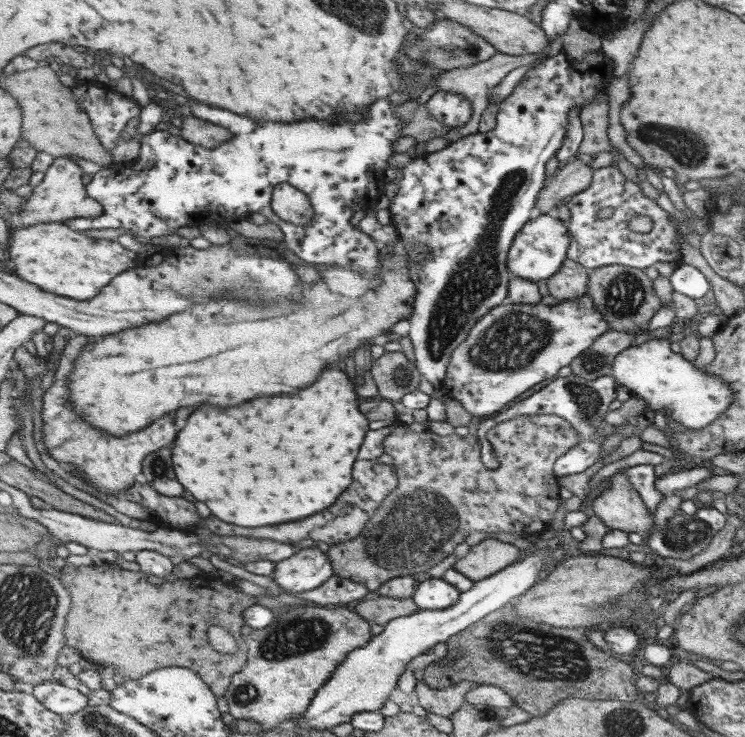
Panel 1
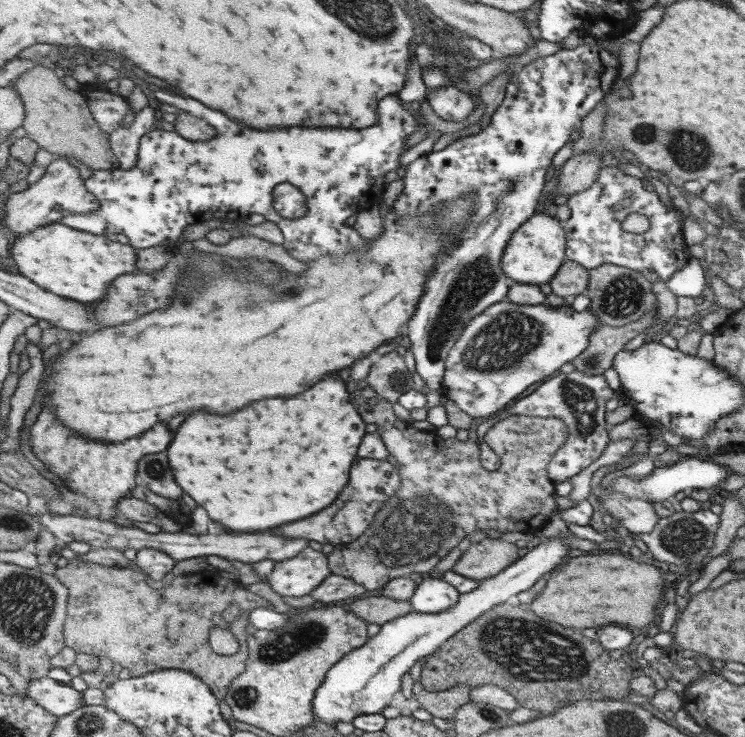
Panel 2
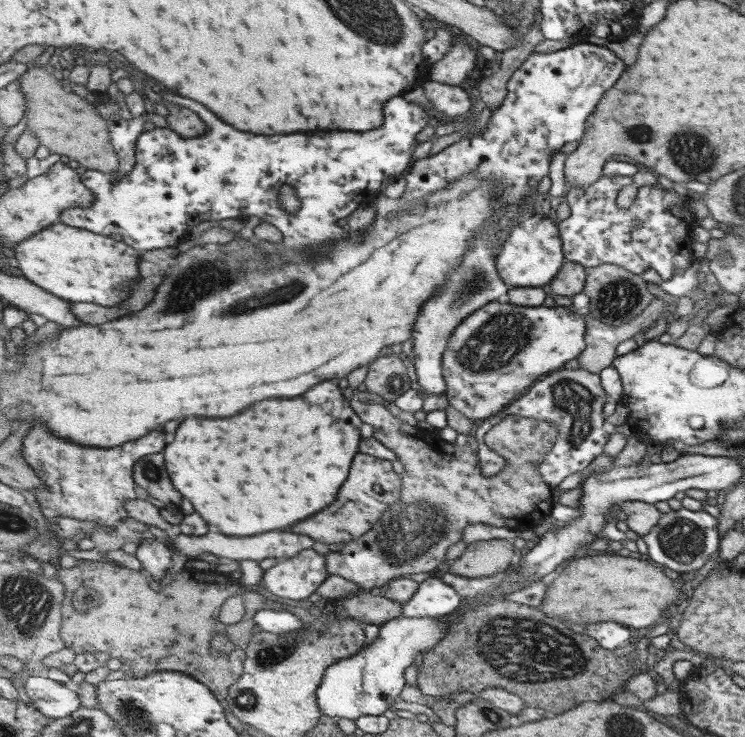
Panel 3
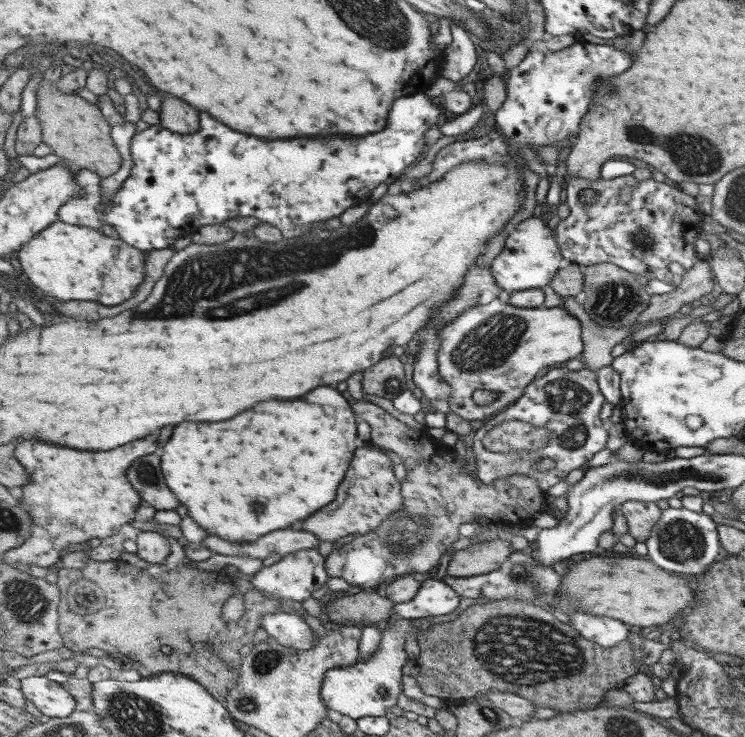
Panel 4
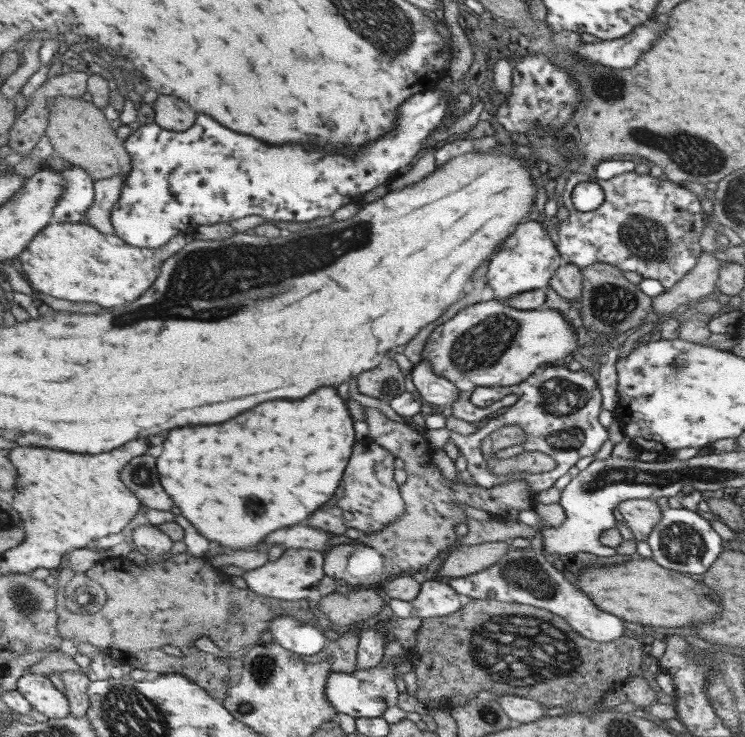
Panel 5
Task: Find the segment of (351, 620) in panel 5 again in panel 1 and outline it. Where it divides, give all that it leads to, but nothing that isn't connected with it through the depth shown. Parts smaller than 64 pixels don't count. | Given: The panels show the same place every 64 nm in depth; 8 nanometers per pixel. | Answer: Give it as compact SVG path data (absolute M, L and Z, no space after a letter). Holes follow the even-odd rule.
M379 596L376 599L361 600L354 608L370 623L386 626L394 618L407 616L420 610L414 598Z

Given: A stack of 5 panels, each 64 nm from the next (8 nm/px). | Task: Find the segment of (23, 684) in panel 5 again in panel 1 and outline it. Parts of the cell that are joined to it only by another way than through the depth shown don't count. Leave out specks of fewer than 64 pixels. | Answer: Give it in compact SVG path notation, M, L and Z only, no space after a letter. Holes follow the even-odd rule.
M53 678L34 685L32 692L49 710L62 717L77 714L89 706L89 697L74 688L71 683L63 683Z

